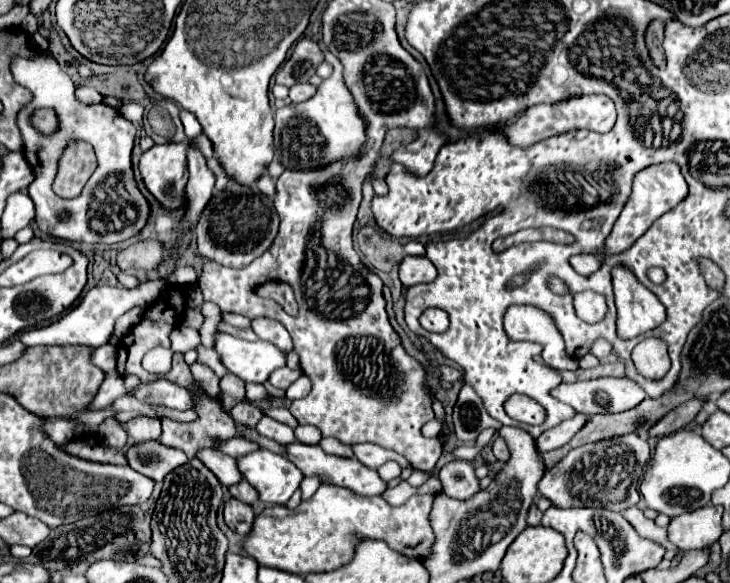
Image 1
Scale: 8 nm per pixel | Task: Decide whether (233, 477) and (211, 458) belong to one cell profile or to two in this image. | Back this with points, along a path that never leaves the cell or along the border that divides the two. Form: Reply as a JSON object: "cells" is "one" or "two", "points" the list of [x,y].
{"cells":"one","points":[[222,466]]}

